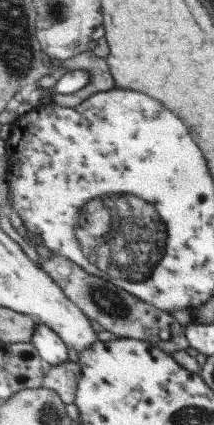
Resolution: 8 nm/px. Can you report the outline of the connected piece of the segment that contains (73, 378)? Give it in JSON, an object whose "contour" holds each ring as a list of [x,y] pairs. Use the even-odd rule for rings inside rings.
{"contour":[[[70,359],[61,365],[47,365],[43,386],[61,395],[63,402],[74,403],[79,379],[83,375],[78,362]]]}

